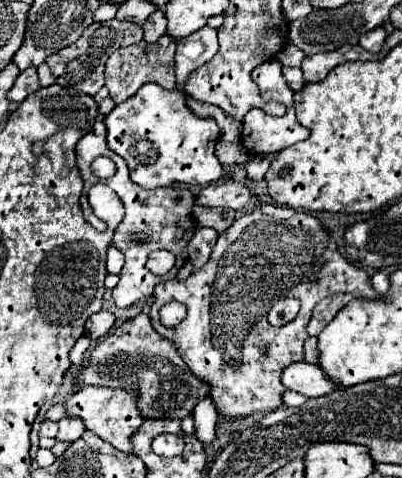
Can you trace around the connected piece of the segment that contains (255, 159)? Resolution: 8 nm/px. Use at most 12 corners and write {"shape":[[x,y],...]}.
{"shape":[[278,152],[270,156],[252,156],[246,174],[262,180]]}

